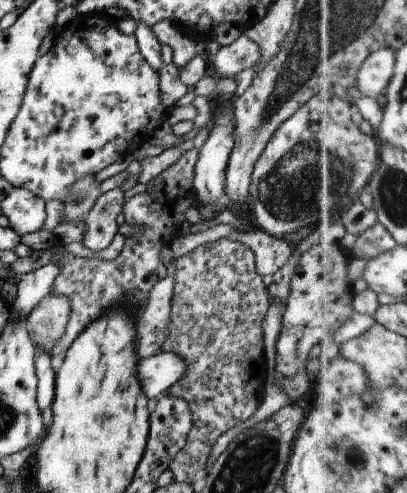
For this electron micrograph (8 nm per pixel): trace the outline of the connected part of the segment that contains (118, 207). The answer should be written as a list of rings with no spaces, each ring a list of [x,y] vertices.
[[[120,186],[105,191],[96,199],[92,209],[85,215],[82,246],[92,251],[100,251],[107,247],[117,233],[116,217],[122,211],[124,189]]]

